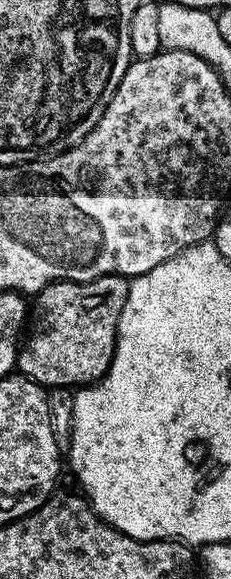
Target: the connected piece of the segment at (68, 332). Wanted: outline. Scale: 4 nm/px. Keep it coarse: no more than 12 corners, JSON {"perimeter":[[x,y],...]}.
{"perimeter":[[123,274],[52,282],[16,370],[45,388],[99,382],[116,351]]}

